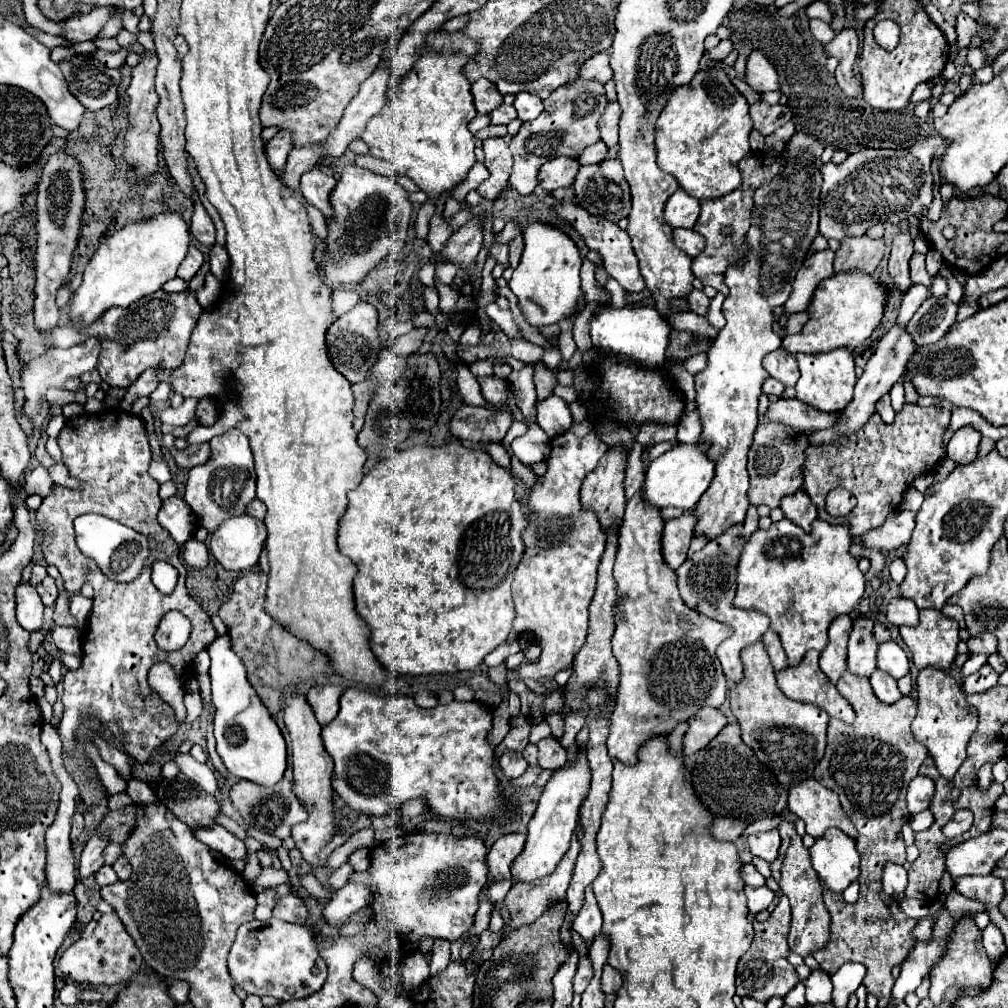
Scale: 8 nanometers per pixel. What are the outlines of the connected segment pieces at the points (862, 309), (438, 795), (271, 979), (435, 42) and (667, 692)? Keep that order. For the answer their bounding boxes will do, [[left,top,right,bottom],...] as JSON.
[[782,270,890,354],[322,688,508,822],[228,918,326,1000],[388,30,478,202],[608,488,732,766]]

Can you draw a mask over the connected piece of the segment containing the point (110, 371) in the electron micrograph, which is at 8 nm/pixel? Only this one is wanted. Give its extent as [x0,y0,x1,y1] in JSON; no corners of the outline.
[42,290,202,388]

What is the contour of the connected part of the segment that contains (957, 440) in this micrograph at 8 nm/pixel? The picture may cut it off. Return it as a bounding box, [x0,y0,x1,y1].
[948,426,982,464]

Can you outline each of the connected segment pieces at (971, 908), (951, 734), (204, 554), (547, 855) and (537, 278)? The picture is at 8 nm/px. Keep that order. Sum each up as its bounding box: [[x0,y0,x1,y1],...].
[[944,890,986,920],[912,668,978,778],[182,538,210,568],[512,748,590,882],[508,224,582,328]]

